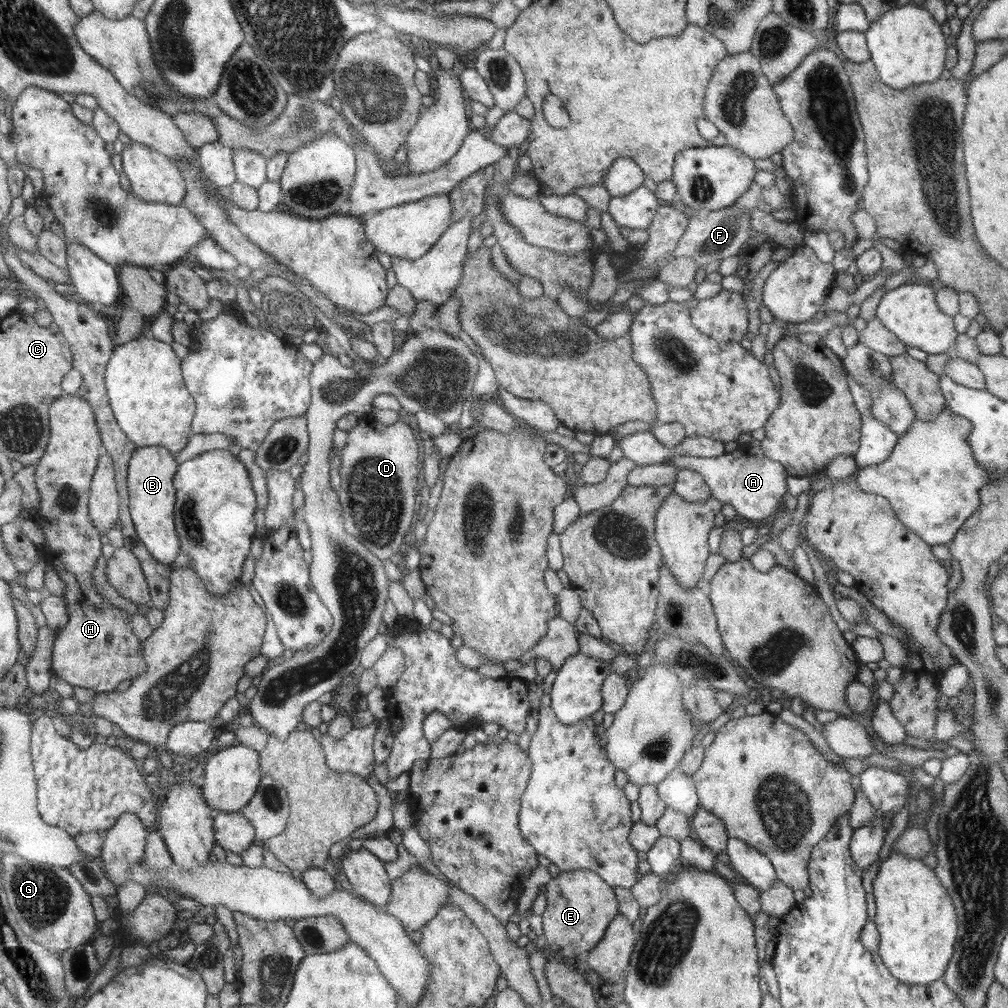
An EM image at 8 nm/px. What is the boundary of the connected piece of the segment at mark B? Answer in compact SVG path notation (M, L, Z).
M156 445L138 447L132 453L127 470L128 509L133 526L149 554L157 562L169 567L174 564L181 552L174 523L176 492L173 480L178 465L167 448Z

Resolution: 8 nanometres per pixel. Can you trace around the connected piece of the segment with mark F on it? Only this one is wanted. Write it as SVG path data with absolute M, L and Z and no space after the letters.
M737 203L717 211L710 211L706 218L690 217L688 228L685 228L680 242L669 258L682 256L693 258L699 269L702 266L706 267L714 260L732 257L738 254L744 243L750 238L748 230L752 227L749 220L749 210Z

